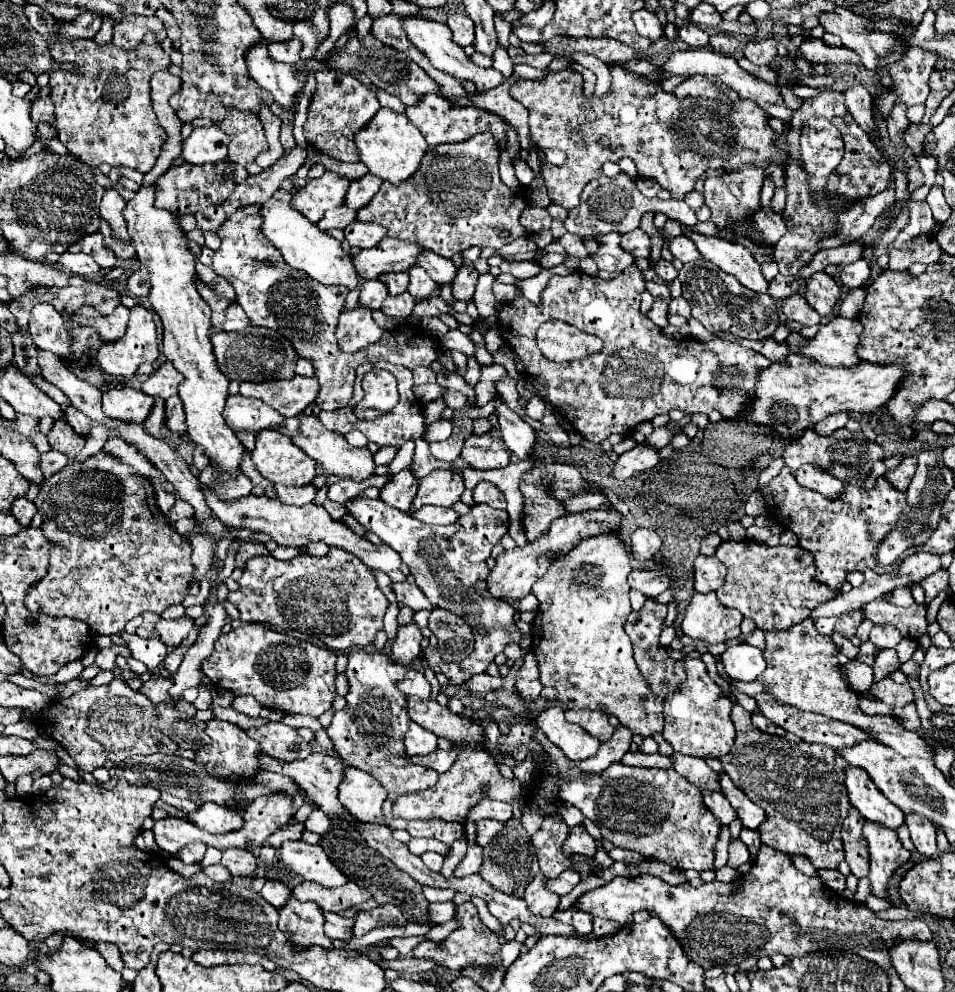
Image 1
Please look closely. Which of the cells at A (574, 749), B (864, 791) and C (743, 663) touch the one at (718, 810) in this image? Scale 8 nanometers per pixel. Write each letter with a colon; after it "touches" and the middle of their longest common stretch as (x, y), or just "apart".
A: apart
B: apart
C: apart

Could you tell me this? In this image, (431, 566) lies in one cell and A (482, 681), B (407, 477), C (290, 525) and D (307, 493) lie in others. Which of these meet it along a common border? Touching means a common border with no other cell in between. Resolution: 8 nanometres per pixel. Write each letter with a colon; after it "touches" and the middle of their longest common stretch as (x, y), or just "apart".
A: touches (474, 675)
B: touches (393, 506)
C: touches (395, 551)
D: apart

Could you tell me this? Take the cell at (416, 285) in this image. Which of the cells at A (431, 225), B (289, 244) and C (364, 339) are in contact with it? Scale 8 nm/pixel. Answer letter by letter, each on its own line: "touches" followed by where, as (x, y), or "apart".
A: apart
B: apart
C: apart

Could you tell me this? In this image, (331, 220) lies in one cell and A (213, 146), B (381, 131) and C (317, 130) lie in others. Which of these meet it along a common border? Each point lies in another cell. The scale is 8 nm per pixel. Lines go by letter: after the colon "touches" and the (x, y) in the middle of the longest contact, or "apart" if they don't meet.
A: apart
B: apart
C: apart

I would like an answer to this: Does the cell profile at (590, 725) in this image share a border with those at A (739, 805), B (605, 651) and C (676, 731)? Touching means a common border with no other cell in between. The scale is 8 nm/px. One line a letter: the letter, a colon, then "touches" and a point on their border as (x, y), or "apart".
A: apart
B: touches (588, 710)
C: apart

